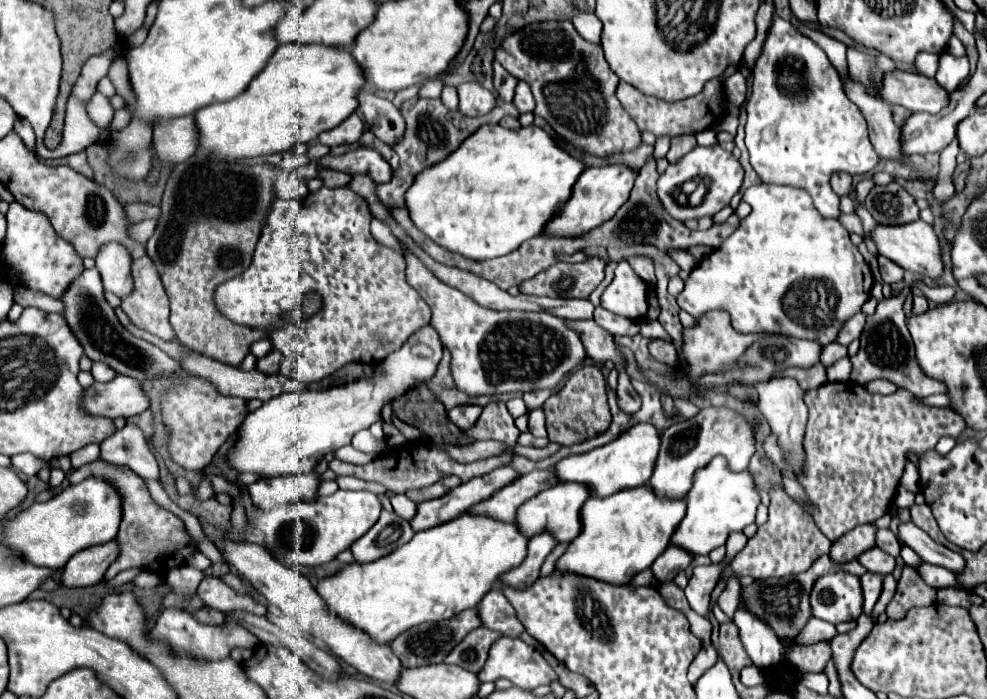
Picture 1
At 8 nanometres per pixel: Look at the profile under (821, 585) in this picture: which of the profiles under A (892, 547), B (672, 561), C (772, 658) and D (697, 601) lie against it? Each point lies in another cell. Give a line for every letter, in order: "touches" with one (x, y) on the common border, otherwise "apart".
A: apart
B: apart
C: apart
D: apart

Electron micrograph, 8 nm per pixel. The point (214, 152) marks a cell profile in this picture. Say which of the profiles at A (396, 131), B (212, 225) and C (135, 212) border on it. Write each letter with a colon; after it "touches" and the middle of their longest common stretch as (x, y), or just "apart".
A: touches (357, 96)
B: touches (217, 160)
C: apart

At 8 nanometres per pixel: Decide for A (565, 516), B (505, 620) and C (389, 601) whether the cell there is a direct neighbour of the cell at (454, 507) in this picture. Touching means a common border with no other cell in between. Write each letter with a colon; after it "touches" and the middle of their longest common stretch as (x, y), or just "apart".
A: apart
B: apart
C: touches (440, 523)

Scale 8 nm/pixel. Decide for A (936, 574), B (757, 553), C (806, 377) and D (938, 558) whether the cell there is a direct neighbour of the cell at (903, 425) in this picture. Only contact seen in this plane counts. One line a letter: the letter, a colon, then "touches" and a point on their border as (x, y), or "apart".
A: apart
B: touches (818, 525)
C: touches (816, 387)
D: apart

